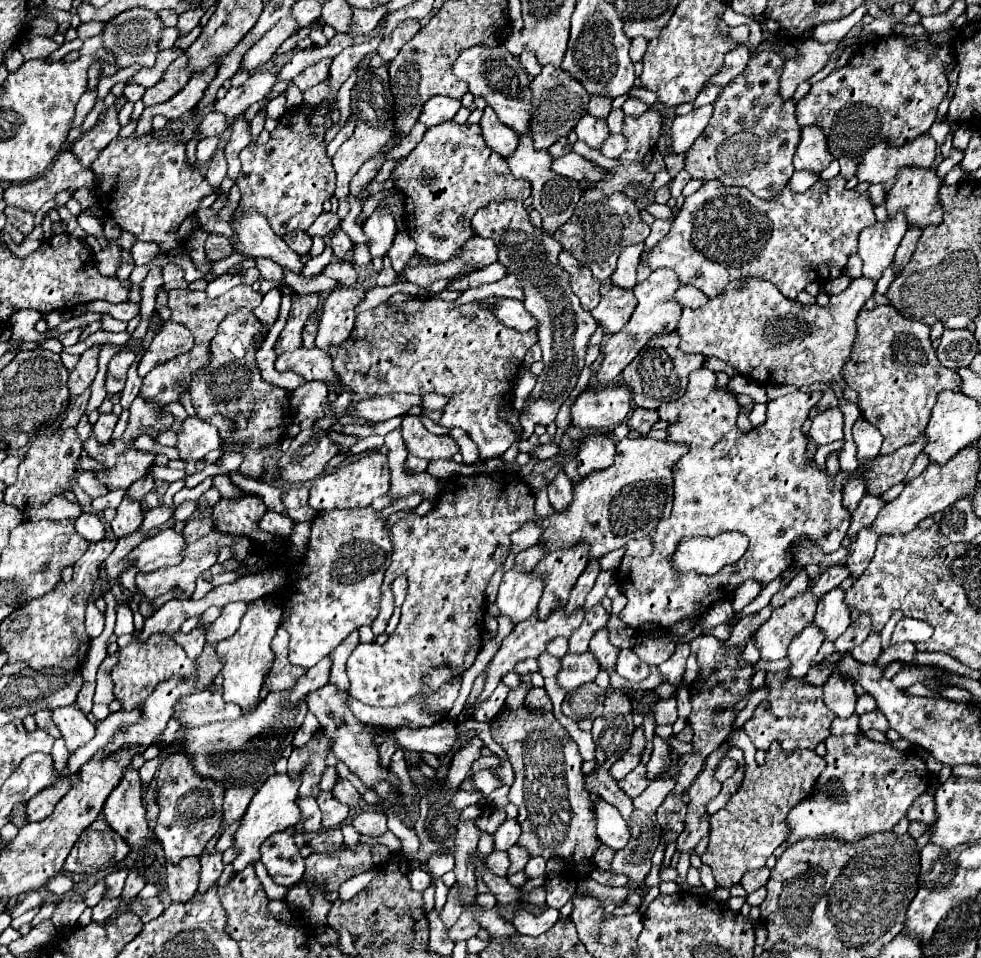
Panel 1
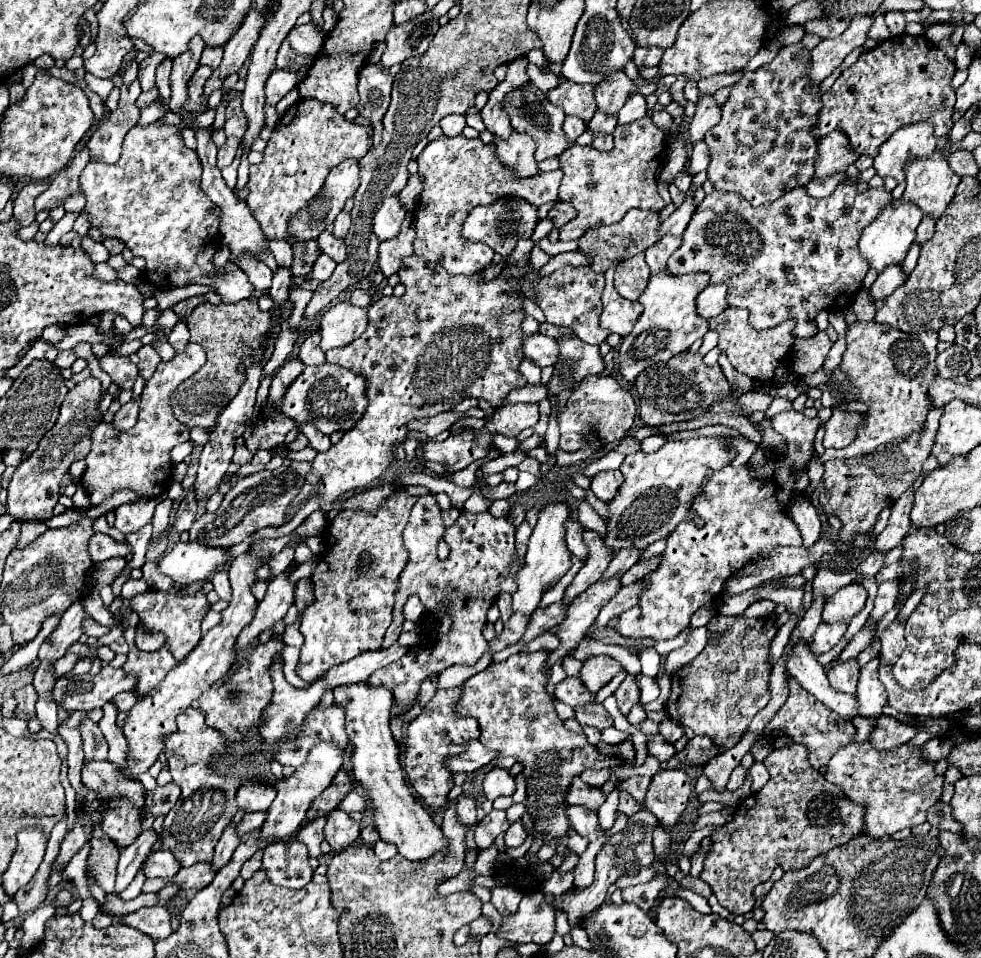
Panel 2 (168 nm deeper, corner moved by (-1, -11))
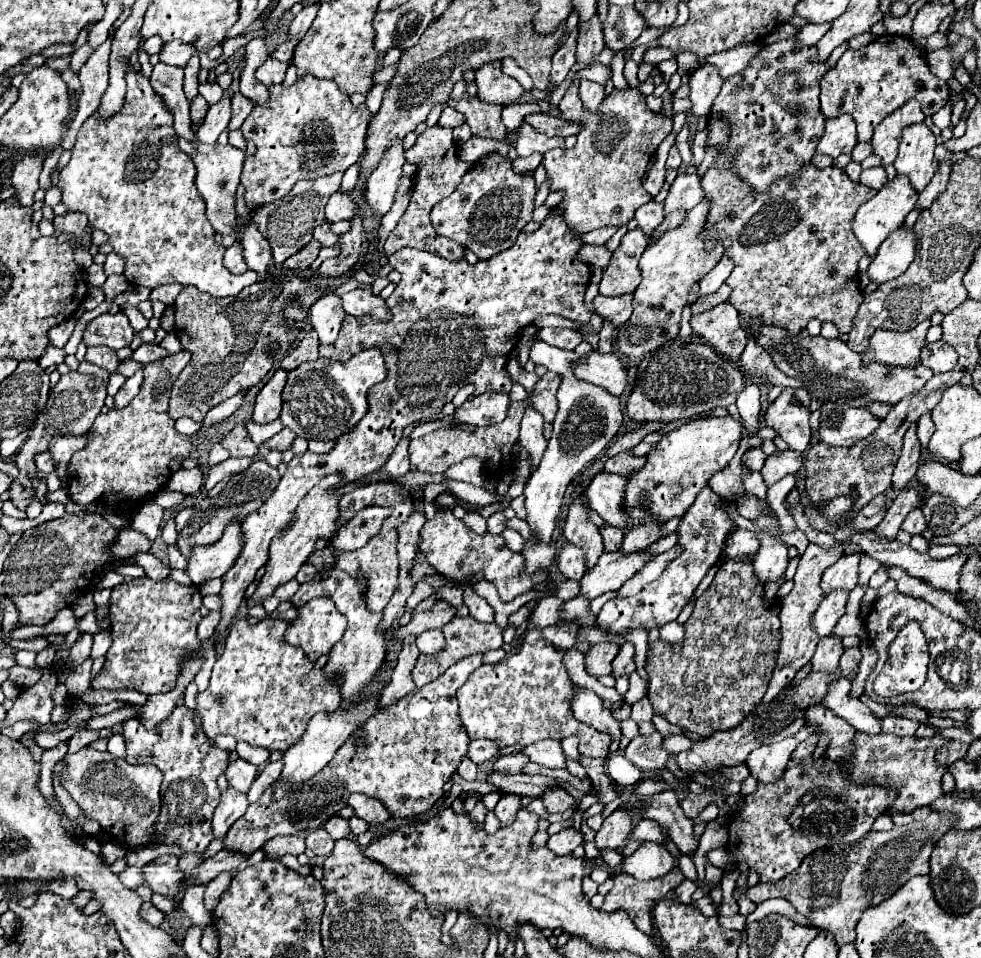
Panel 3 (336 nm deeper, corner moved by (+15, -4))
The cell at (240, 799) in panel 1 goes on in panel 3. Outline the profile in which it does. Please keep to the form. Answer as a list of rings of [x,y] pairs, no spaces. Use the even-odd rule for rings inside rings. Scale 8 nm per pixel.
[[[236,760],[228,766],[226,770],[226,776],[228,776],[228,784],[232,784],[232,788],[240,790],[240,792],[248,792],[250,784],[256,780],[258,776],[258,768],[246,760]]]

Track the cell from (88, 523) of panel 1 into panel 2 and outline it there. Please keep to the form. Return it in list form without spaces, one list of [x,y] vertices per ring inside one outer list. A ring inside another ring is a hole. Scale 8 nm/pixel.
[[[94,533],[88,541],[88,553],[92,561],[104,561],[110,557],[124,557],[130,551],[128,543],[116,543],[110,535],[106,533]]]

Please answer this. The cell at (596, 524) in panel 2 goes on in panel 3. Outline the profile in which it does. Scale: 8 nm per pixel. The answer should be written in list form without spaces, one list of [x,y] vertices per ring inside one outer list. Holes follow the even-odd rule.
[[[648,548],[632,554],[628,552],[602,554],[598,564],[580,582],[582,586],[580,594],[592,600],[604,592],[618,590],[626,580],[630,580],[636,572],[640,572],[650,560],[652,560],[652,554],[648,552]]]

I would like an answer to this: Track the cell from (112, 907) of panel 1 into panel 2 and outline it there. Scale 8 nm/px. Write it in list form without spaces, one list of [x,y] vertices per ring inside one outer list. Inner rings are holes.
[[[142,907],[134,913],[124,915],[122,923],[150,935],[152,939],[164,939],[172,933],[170,913],[166,907]]]

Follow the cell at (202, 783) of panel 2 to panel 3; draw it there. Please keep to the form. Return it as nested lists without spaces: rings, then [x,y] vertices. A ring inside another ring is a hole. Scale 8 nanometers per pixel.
[[[178,706],[174,708],[174,712],[160,722],[156,728],[148,730],[140,720],[132,718],[126,720],[122,724],[124,732],[124,740],[126,740],[126,760],[130,764],[154,764],[162,774],[164,774],[164,782],[162,782],[162,810],[156,822],[156,832],[160,832],[164,836],[164,842],[170,846],[180,846],[184,848],[184,852],[206,852],[208,844],[212,842],[212,814],[220,802],[220,788],[216,784],[218,776],[224,772],[224,768],[228,766],[228,750],[218,750],[214,748],[206,734],[192,722],[192,710],[186,706]]]

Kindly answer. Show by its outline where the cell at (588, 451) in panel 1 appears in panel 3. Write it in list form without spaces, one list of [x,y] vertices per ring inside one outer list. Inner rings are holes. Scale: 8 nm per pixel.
[[[606,472],[596,474],[594,480],[584,490],[590,508],[598,512],[610,526],[620,528],[622,532],[628,526],[628,514],[624,514],[624,492],[626,478]]]

